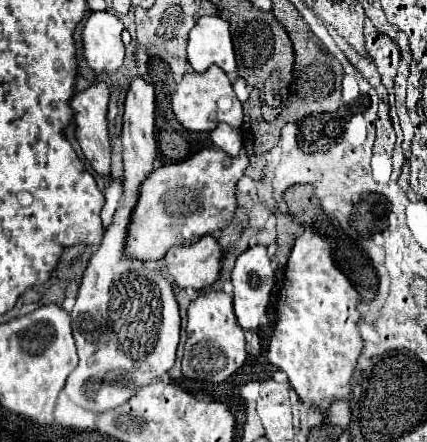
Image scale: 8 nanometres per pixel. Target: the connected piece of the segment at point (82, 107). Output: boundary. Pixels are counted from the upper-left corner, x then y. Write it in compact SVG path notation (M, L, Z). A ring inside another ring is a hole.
M99 81L99 85L93 85L87 91L75 93L71 99L71 109L75 113L75 123L77 123L77 141L89 165L101 177L111 177L111 141L109 141L107 105L109 105L109 87L105 81Z

